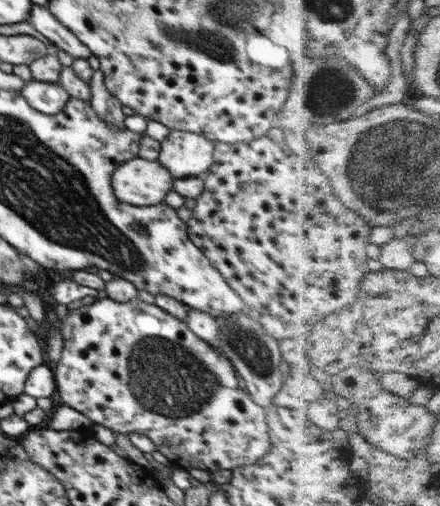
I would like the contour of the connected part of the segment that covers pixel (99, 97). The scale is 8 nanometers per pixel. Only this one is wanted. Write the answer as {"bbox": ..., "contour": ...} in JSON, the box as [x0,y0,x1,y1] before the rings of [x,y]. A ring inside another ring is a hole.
{"bbox":[89,69,126,129],"contour":[[[100,69],[93,72],[90,91],[92,95],[89,101],[99,118],[106,123],[119,127],[119,129],[125,129],[124,120],[126,116],[121,111],[122,102],[119,102],[118,98],[107,91],[104,75]]]}

